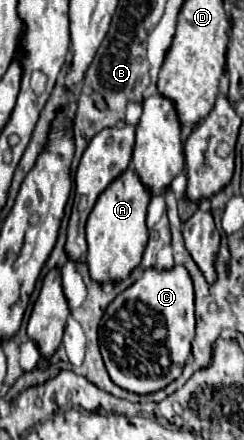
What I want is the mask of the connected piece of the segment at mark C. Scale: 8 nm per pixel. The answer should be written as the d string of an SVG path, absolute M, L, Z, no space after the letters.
M183 265L165 271L149 267L105 309L99 327L99 345L113 383L145 395L163 389L181 375L187 355L191 353L193 335L193 281L187 269L183 269Z

